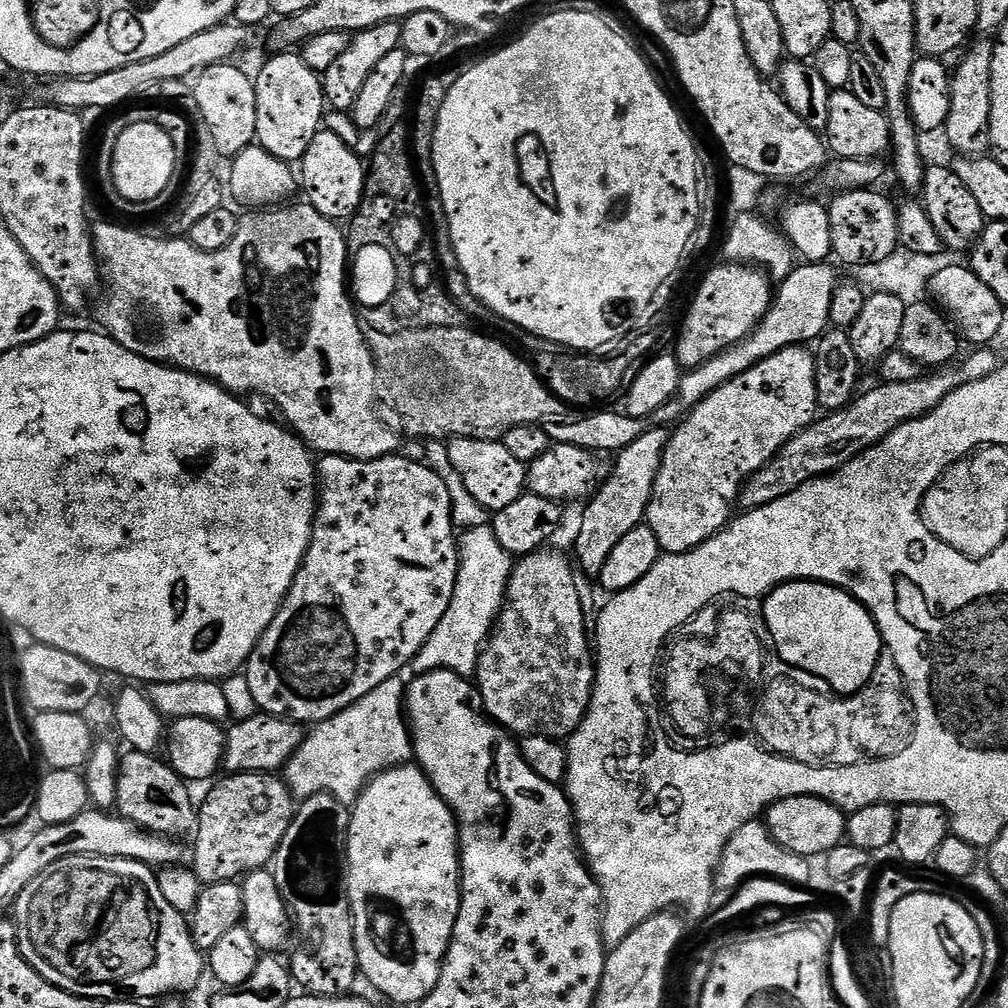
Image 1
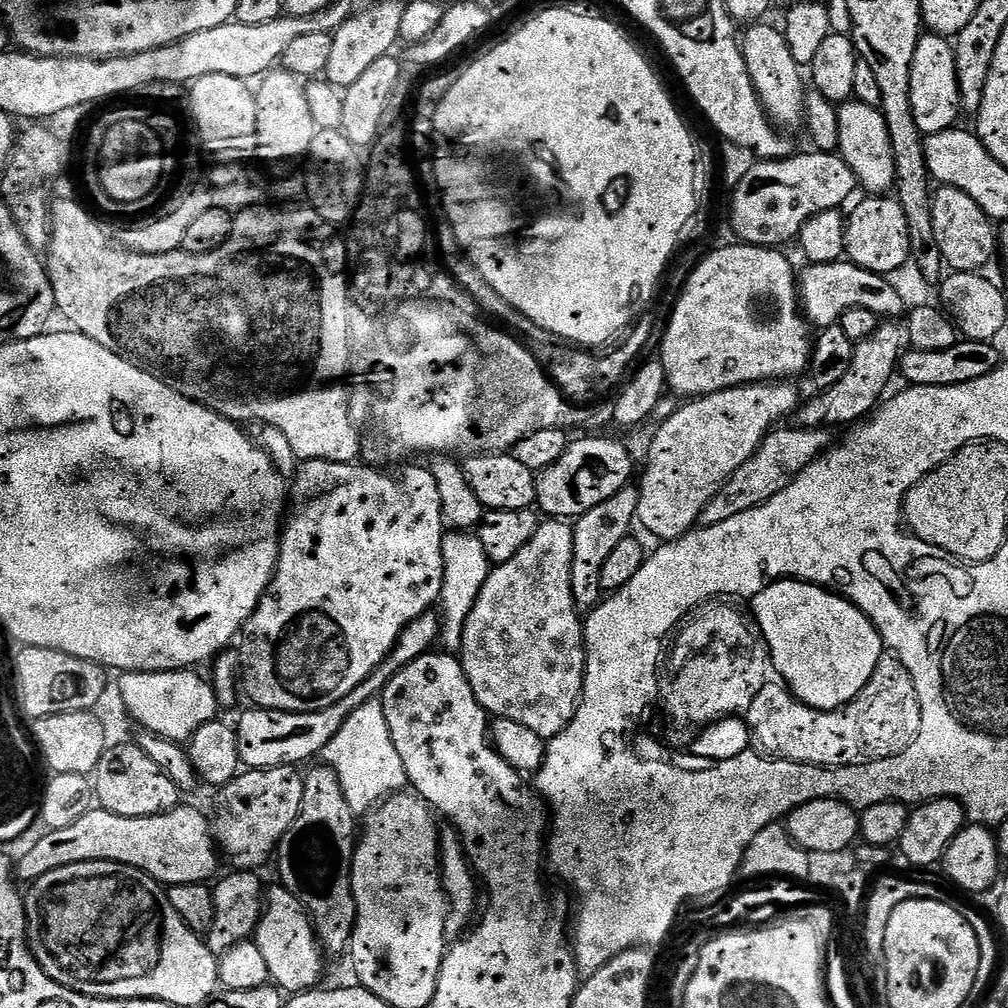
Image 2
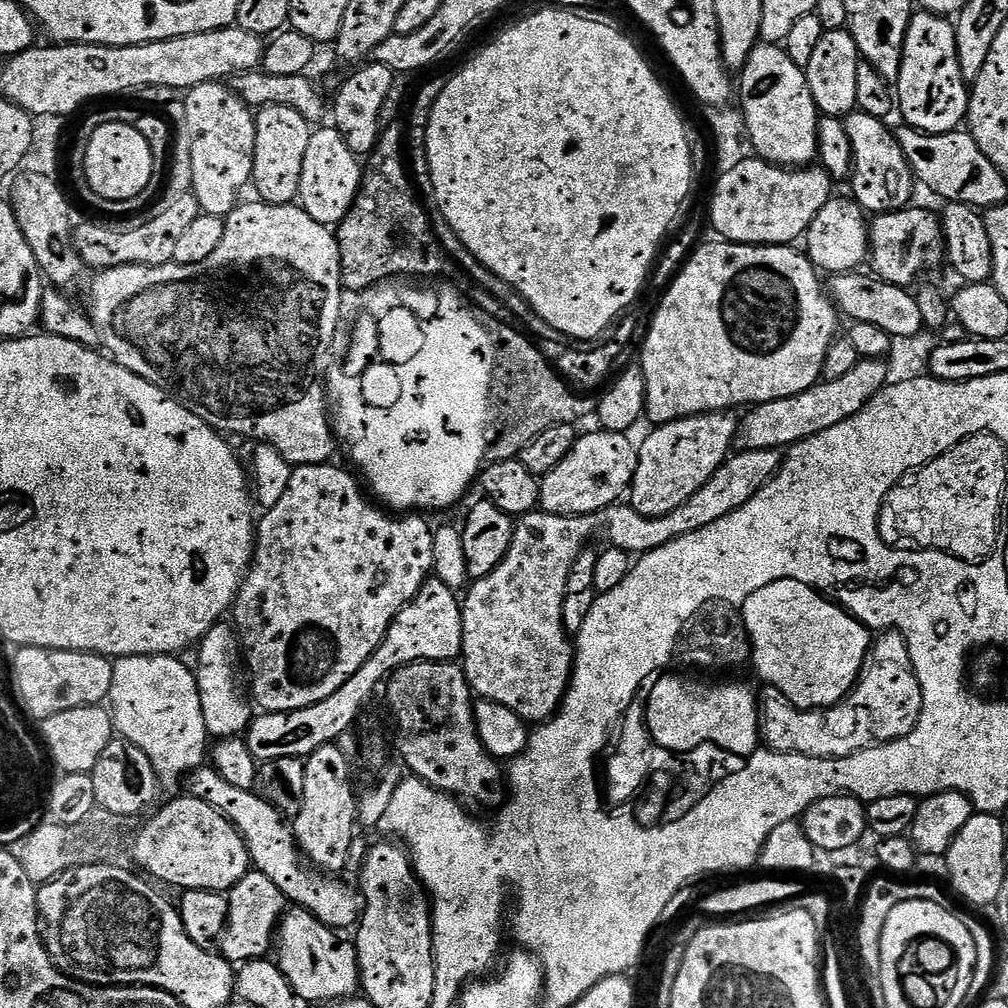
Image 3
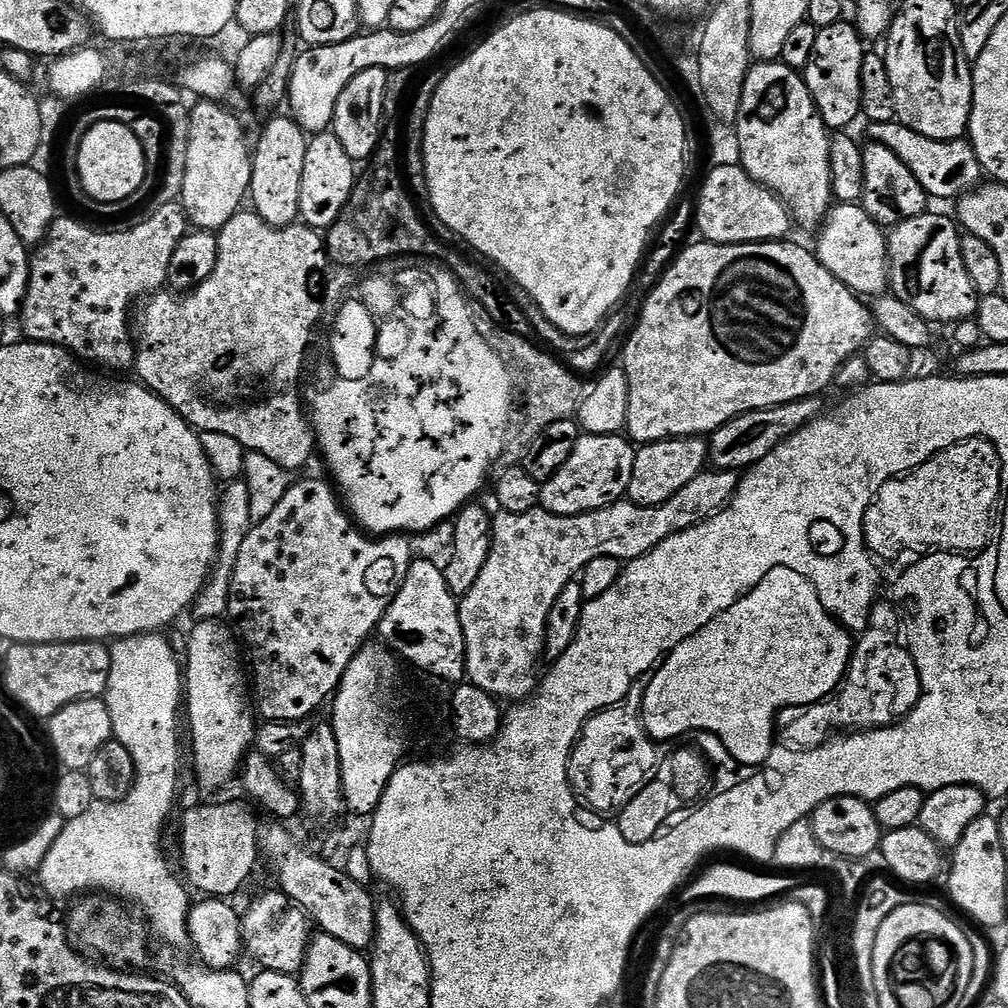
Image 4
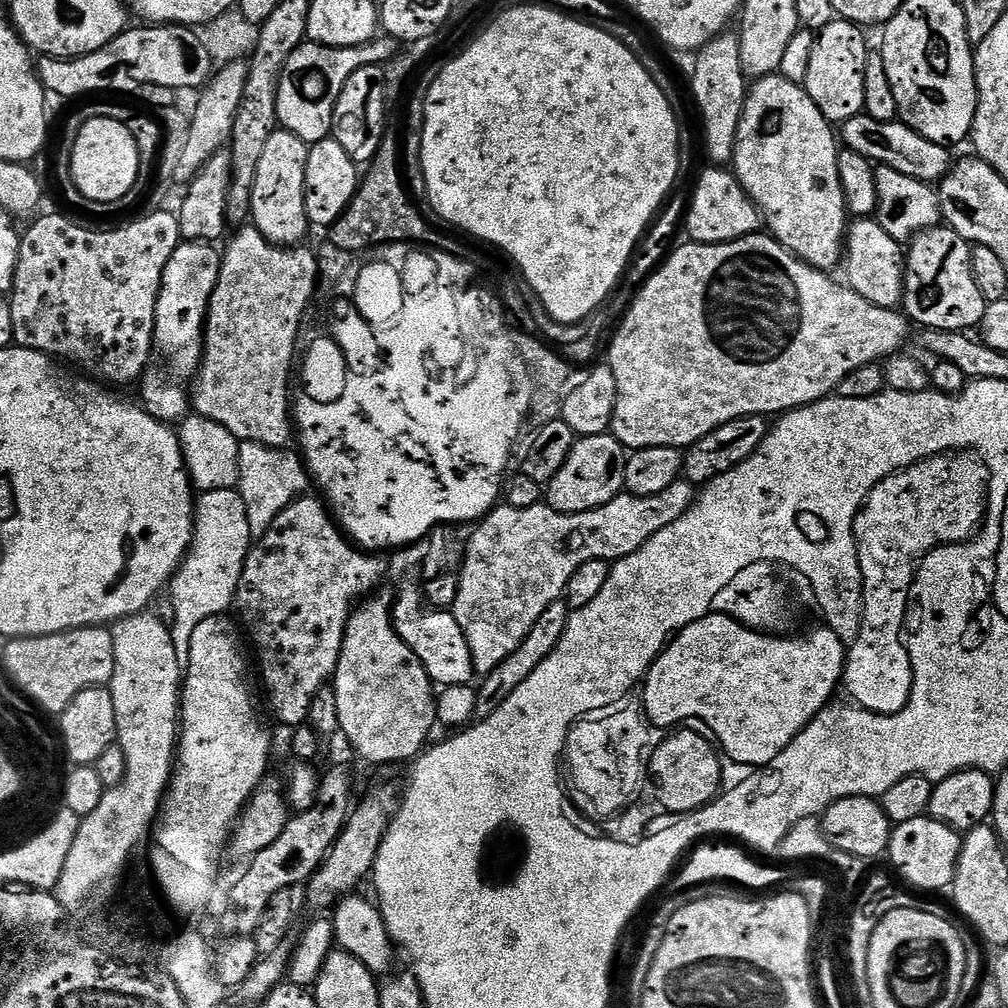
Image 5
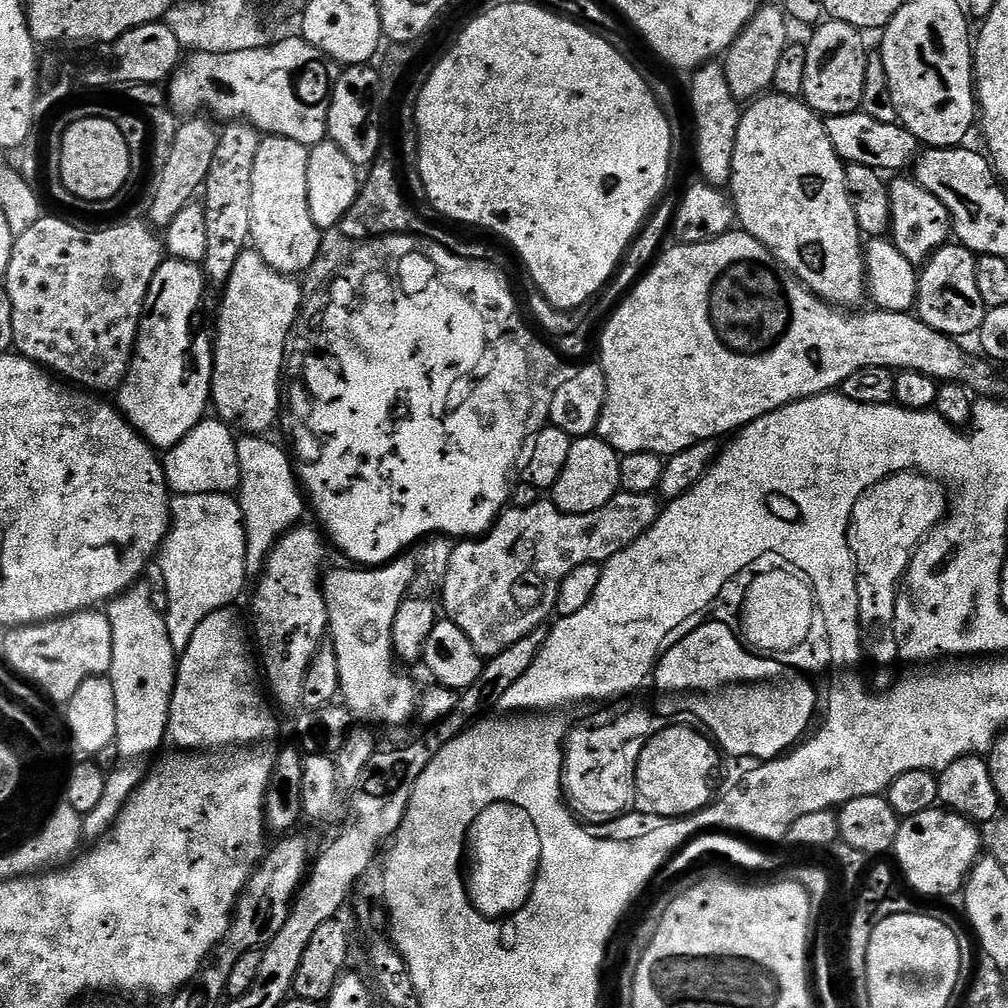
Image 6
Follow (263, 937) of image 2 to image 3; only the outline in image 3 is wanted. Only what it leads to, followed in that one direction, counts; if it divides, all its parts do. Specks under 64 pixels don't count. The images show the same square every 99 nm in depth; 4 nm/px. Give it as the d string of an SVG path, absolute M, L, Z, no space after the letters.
M292 906L285 911L278 929L278 963L301 1001L347 1000L361 991L355 943L340 936L343 935L337 929L326 927L317 916L302 907Z

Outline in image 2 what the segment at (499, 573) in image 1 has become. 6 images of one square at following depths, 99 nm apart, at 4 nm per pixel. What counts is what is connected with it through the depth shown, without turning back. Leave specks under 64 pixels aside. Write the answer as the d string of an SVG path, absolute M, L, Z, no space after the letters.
M445 531L442 556L444 558L444 585L438 601L438 608L442 613L442 644L445 649L456 650L460 646L466 618L488 577L490 561L486 550L482 550L479 535L471 531Z

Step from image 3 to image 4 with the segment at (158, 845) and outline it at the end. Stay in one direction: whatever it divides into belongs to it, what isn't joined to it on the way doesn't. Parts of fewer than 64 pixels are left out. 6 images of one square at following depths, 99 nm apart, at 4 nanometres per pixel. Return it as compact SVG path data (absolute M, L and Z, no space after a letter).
M247 803L244 804L204 804L201 808L192 808L180 820L180 860L184 863L183 875L186 877L187 883L193 889L197 888L198 891L204 892L205 897L208 898L232 898L232 895L247 882L252 876L252 871L256 868L256 859L261 859L262 853L260 851L260 830L262 827L261 821L256 821L256 816L251 812L253 809Z

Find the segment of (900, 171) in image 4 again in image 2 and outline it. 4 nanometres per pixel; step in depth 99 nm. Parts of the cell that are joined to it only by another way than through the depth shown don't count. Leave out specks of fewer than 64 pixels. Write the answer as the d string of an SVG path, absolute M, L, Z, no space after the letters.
M854 98L839 105L837 111L838 155L854 170L854 178L861 189L868 194L888 194L895 189L894 151L891 150L890 132L886 118L880 108L866 106Z

